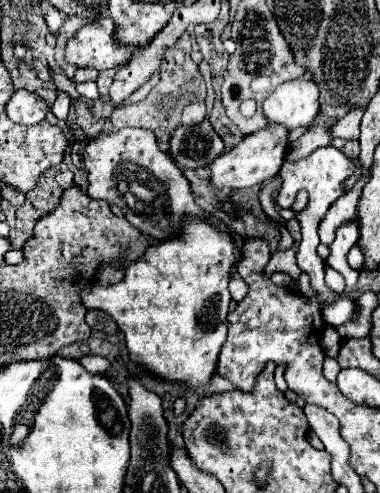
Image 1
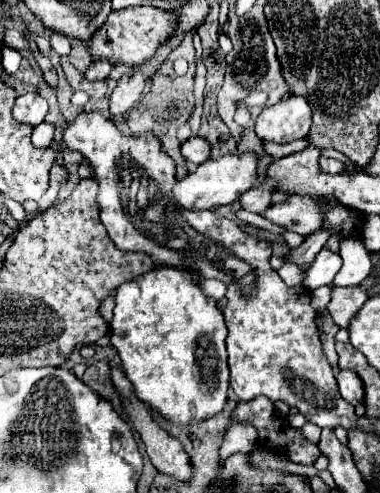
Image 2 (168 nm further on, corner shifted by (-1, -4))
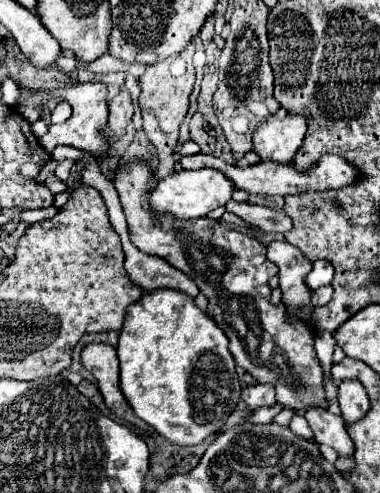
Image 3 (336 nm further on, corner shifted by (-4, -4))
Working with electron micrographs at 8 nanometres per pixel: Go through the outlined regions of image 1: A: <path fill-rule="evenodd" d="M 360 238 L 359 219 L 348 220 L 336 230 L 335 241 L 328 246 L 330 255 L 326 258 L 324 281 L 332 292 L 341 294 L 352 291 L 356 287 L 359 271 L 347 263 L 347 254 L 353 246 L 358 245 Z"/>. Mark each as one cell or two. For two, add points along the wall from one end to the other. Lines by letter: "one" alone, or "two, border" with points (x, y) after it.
A: two, border (327, 266), (333, 267), (340, 273), (346, 290)

